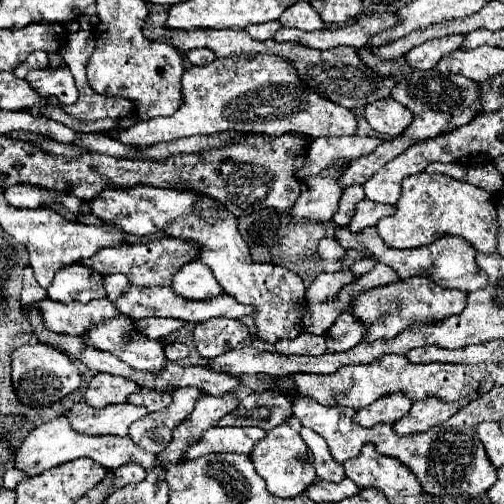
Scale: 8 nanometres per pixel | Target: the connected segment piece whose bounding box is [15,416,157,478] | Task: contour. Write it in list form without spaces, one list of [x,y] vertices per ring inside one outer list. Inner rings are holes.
[[[57,416],[51,422],[41,424],[27,434],[21,448],[15,454],[15,468],[31,478],[31,476],[39,476],[41,472],[47,472],[49,468],[55,468],[63,462],[75,460],[75,458],[91,458],[105,468],[117,468],[129,460],[141,464],[145,470],[149,470],[157,464],[157,456],[135,446],[129,436],[125,436],[125,438],[121,438],[121,436],[81,436],[71,430],[69,420],[65,420],[65,416]]]

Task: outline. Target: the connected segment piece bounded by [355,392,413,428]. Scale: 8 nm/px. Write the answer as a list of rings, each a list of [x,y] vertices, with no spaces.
[[[393,392],[387,396],[381,396],[381,400],[357,410],[355,414],[355,422],[369,428],[375,426],[379,422],[387,422],[387,424],[395,424],[399,418],[403,418],[413,402],[409,402],[409,398],[403,392]]]

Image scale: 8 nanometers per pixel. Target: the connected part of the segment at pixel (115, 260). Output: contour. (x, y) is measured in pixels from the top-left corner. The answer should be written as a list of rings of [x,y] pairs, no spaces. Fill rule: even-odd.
[[[161,238],[161,240],[151,240],[143,244],[127,244],[127,246],[117,246],[117,248],[103,248],[89,260],[81,260],[81,264],[93,268],[101,276],[109,276],[115,272],[121,272],[129,278],[133,286],[139,288],[151,288],[151,286],[169,286],[173,272],[181,268],[183,264],[195,260],[197,256],[197,246],[193,244],[183,244],[183,240],[177,238]]]

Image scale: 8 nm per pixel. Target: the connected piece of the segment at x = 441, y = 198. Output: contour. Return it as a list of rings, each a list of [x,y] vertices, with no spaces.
[[[419,172],[403,180],[397,212],[377,224],[379,236],[389,248],[417,248],[425,246],[445,234],[465,238],[477,252],[499,254],[497,250],[497,210],[493,196],[467,182],[453,180],[443,174]]]

